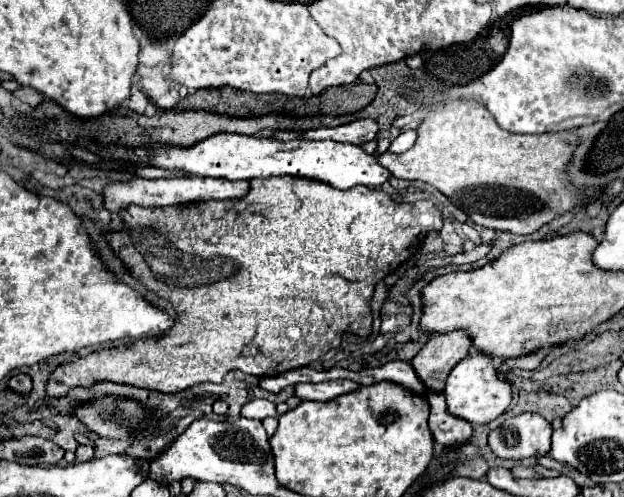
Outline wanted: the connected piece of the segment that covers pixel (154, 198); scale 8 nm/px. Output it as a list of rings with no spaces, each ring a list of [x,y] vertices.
[[[172,177],[172,179],[130,179],[122,183],[110,183],[104,187],[104,205],[112,215],[118,215],[122,207],[128,205],[144,205],[144,207],[166,207],[166,205],[182,205],[190,201],[238,201],[244,199],[250,191],[250,181],[228,181],[216,177]]]

